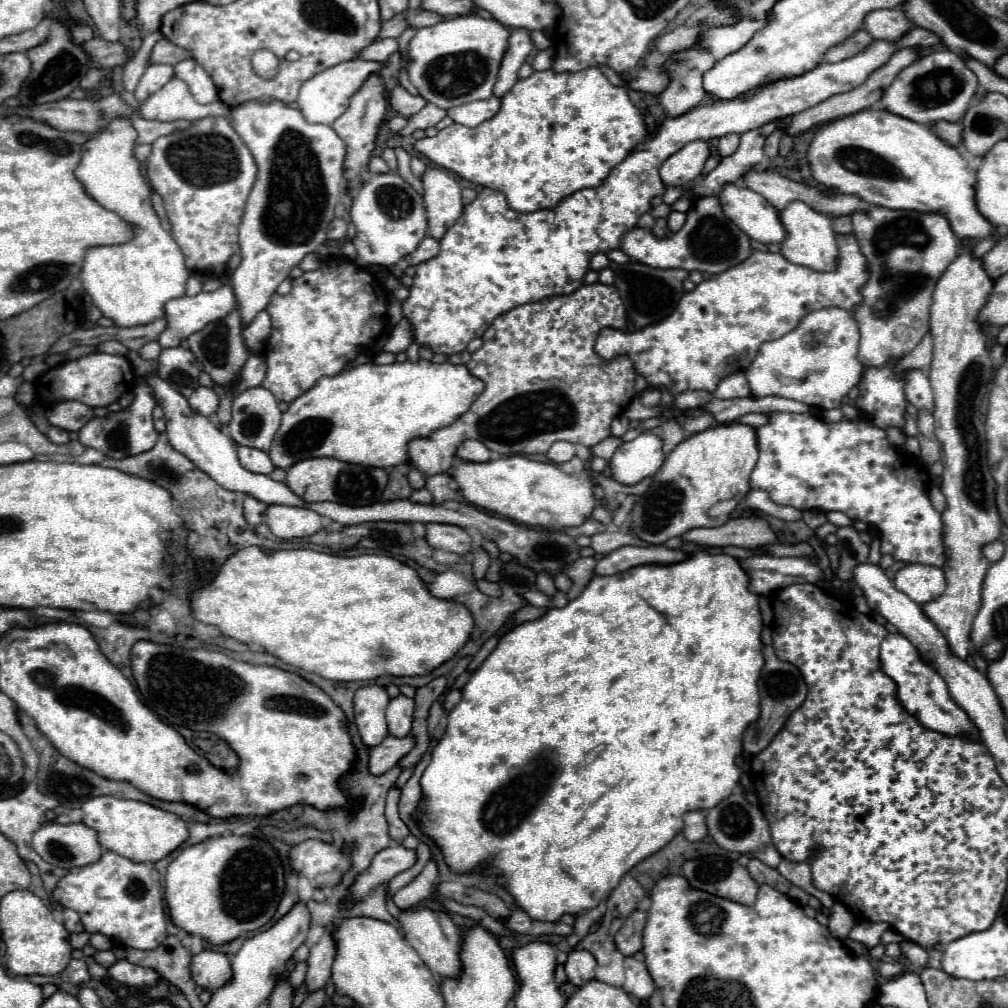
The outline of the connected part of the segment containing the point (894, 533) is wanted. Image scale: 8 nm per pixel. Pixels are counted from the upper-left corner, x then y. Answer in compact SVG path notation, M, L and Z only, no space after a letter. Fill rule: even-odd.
M768 413L768 423L756 429L756 441L758 441L760 457L758 457L758 463L756 463L754 471L752 471L752 475L750 475L750 489L764 489L774 503L778 503L778 505L790 505L790 507L796 507L800 511L804 511L804 509L822 509L826 513L830 513L830 511L842 511L848 517L862 519L864 523L878 527L880 541L882 541L882 553L890 553L896 561L924 563L924 565L934 565L934 567L942 567L944 565L946 555L944 555L944 545L942 545L942 519L940 519L940 513L932 507L932 503L928 499L928 493L926 493L926 475L916 465L916 461L912 461L908 457L902 457L888 443L886 433L882 429L872 427L872 425L864 423L862 419L858 419L858 421L840 419L838 423L824 423L822 419L816 419L816 417L808 415L808 413L802 413L802 415L798 415L798 413Z

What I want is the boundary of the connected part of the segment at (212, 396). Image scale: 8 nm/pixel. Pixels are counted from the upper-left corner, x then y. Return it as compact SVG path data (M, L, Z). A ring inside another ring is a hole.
M198 387L190 397L188 397L188 403L190 407L194 409L194 413L202 413L206 417L210 417L212 413L216 413L218 409L218 395L214 389L208 389L208 387Z

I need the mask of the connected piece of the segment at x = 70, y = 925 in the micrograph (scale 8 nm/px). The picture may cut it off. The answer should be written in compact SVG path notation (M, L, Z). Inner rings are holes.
M64 909L64 927L66 927L70 933L80 933L80 931L84 931L78 913L72 911L72 909Z

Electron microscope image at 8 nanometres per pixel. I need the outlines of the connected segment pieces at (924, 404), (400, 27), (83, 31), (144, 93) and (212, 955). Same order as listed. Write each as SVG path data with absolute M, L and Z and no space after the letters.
M912 369L906 375L908 383L904 387L906 391L906 399L916 407L916 409L926 409L926 411L934 411L934 397L932 397L932 387L928 377L920 371L920 369Z
M406 11L404 13L398 13L398 17L390 19L390 21L384 21L382 23L382 31L380 31L380 39L384 37L400 37L400 33L408 27L408 21L406 21Z
M80 23L78 27L72 27L70 31L72 31L72 37L74 37L74 41L76 41L76 43L82 43L82 39L84 39L84 41L88 41L90 37L94 37L92 29L90 29L86 23Z
M154 63L154 65L148 65L136 91L134 91L134 97L138 103L146 101L150 95L154 95L160 87L164 87L170 79L174 77L174 67L172 65L160 65L160 63Z
M202 949L198 955L194 955L190 969L194 981L210 991L222 987L232 977L230 959L212 949Z

